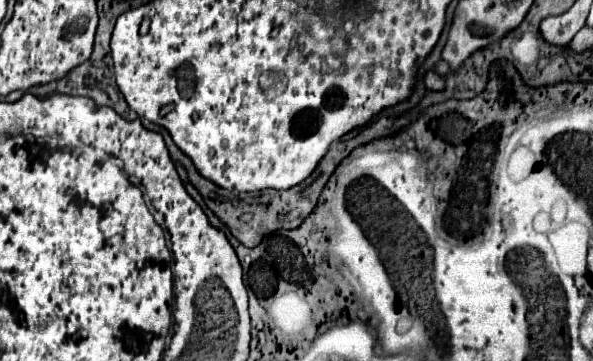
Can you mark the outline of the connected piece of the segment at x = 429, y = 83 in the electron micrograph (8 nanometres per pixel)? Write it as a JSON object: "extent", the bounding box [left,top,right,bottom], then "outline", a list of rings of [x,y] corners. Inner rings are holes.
{"extent":[424,71,445,91],"outline":[[[428,71],[424,77],[424,84],[428,90],[440,91],[445,88],[444,79],[435,71]]]}

